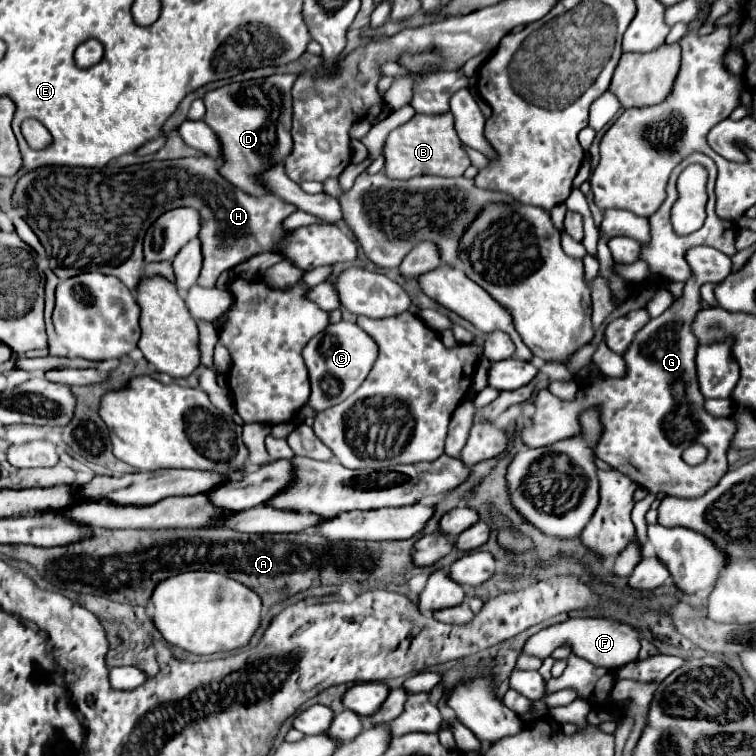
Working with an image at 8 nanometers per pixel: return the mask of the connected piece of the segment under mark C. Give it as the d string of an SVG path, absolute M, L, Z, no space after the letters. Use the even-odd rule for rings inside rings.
M339 321L339 323L331 323L325 331L317 333L303 349L303 359L311 379L309 405L317 411L325 411L347 399L365 381L377 355L379 355L379 347L375 339L371 339L371 335L367 335L357 323Z

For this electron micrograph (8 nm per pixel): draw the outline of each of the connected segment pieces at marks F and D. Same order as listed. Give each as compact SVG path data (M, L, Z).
M567 619L563 623L551 625L547 629L541 629L539 633L535 633L523 647L525 655L533 655L539 659L549 657L559 645L569 643L573 653L583 657L585 661L605 667L609 671L617 671L619 667L631 663L637 659L639 653L639 633L623 623L611 621L611 619Z
M271 75L261 79L249 79L241 83L229 83L203 95L205 117L203 121L219 135L223 143L223 159L219 175L233 187L247 191L247 195L269 193L263 185L263 171L287 159L293 151L291 139L291 85L295 75Z

